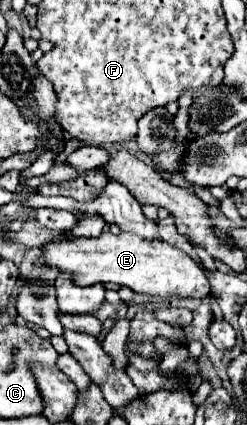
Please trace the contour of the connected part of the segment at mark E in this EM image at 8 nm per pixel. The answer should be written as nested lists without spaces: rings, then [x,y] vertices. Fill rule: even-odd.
[[[101,232],[97,238],[55,238],[47,244],[43,244],[43,260],[49,266],[57,266],[61,272],[69,272],[75,278],[75,284],[79,286],[91,286],[91,284],[119,284],[127,286],[133,292],[157,296],[157,298],[169,298],[169,296],[181,296],[181,298],[205,298],[209,296],[209,280],[199,264],[191,256],[187,256],[183,250],[163,242],[163,240],[145,240],[135,234],[121,232],[119,236],[111,232]]]

